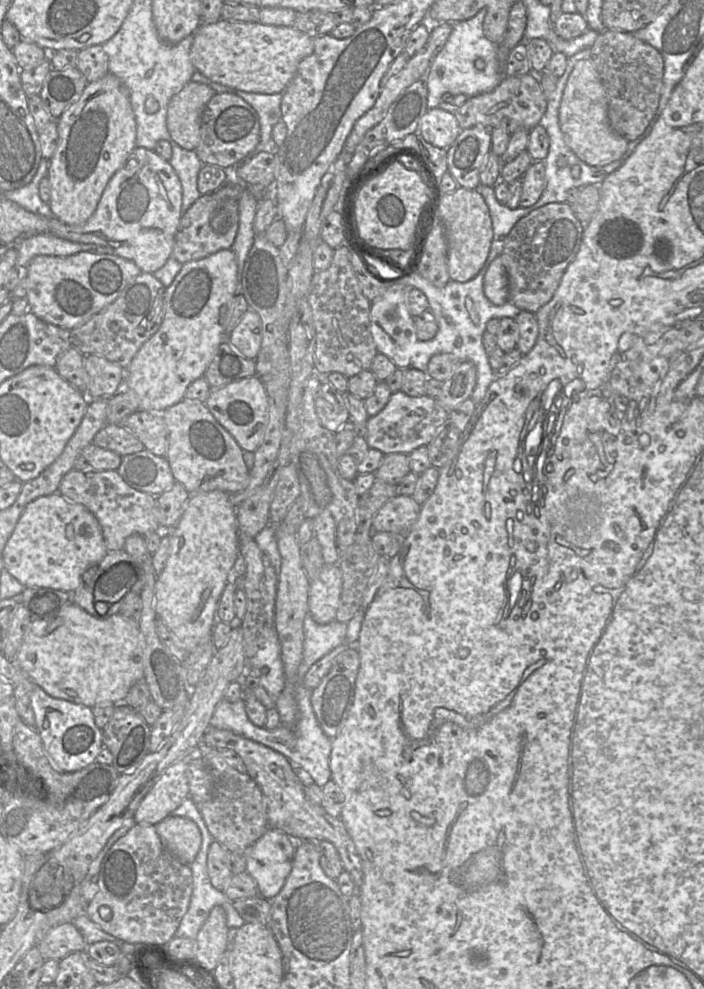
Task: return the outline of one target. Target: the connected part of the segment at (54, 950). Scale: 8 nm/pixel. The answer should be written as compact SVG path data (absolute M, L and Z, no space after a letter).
M64 923L52 928L37 946L44 960L58 961L71 953L85 951L88 947L73 923Z

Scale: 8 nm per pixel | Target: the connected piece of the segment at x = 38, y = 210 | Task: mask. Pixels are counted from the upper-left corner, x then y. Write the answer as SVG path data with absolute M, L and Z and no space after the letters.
M42 157L37 172L29 184L1 195L32 213L53 217L49 204L42 201L39 195L39 183L43 177L48 177L48 169L49 159Z

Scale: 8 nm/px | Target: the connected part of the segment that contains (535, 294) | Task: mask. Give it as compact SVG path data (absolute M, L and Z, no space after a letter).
M567 202L548 203L521 218L511 229L501 257L508 276L509 301L521 311L537 313L554 296L568 265L575 258L583 237L583 224Z

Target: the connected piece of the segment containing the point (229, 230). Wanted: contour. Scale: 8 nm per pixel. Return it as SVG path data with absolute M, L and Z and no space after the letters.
M225 183L214 192L201 195L181 217L172 257L185 264L208 257L222 249L231 249L239 227L241 193L242 187Z

